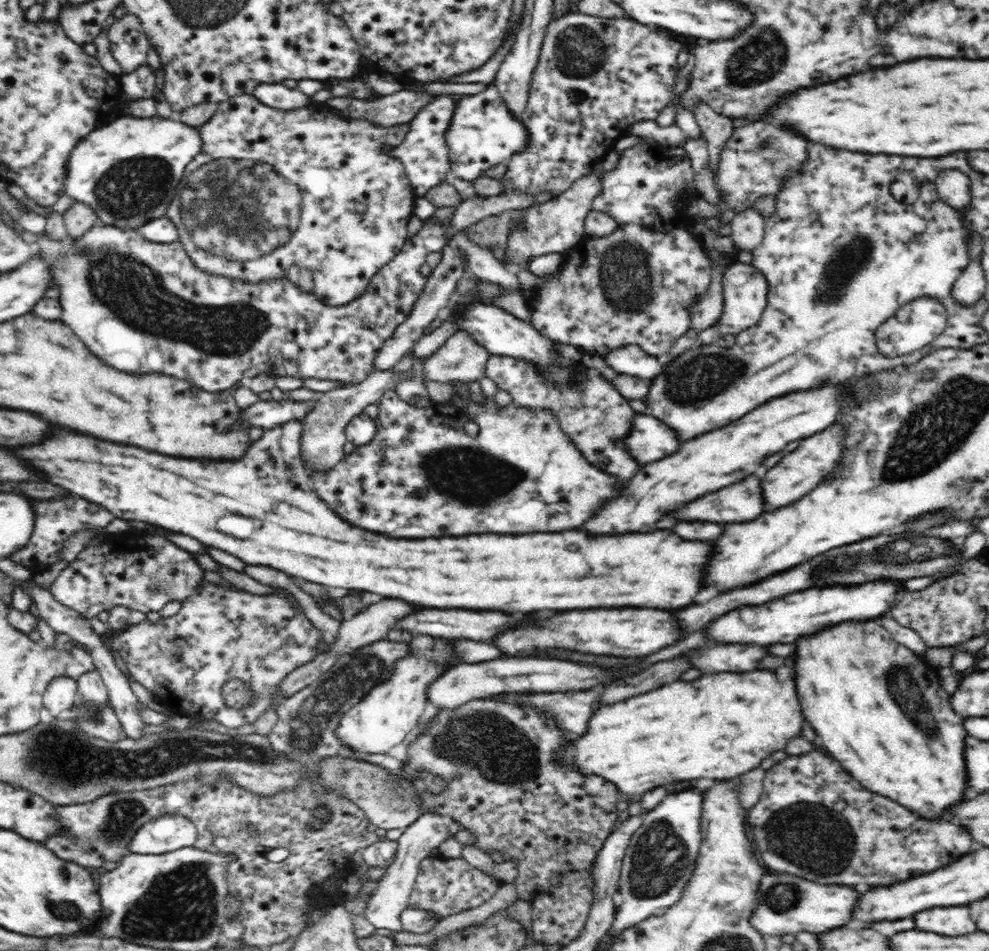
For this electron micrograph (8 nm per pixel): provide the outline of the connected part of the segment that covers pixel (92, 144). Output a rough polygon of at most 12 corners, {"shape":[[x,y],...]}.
{"shape":[[121,115],[70,152],[63,192],[104,225],[164,217],[198,129]]}

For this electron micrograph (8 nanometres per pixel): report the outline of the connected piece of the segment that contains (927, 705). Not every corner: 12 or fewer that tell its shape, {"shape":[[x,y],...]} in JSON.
{"shape":[[874,620],[796,642],[796,692],[864,788],[964,798],[965,719]]}

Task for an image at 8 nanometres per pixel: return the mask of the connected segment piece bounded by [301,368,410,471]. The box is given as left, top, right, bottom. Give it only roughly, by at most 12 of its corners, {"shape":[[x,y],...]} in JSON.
{"shape":[[372,371],[322,393],[304,418],[307,469],[345,456],[346,425],[410,371]]}

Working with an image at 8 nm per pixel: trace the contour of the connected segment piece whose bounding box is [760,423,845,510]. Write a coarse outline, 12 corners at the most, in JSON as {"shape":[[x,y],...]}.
{"shape":[[840,424],[761,470],[766,510],[806,496],[844,450]]}

